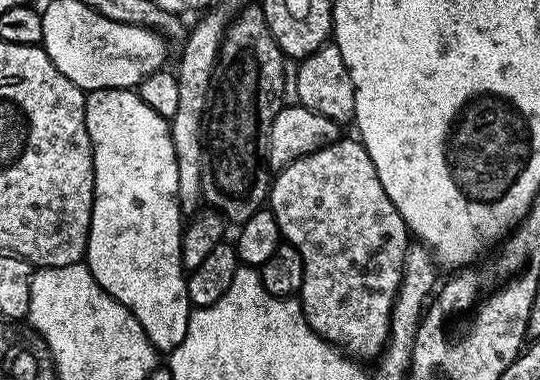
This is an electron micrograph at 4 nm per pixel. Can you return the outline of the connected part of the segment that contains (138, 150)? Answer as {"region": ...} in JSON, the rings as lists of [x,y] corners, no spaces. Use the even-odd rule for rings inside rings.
{"region":[[[119,87],[87,92],[84,116],[92,142],[96,178],[87,267],[102,290],[138,319],[157,352],[171,353],[182,345],[182,337],[186,337],[190,304],[186,272],[180,260],[182,212],[178,201],[178,161],[174,157],[169,120],[154,113],[135,90]]]}

